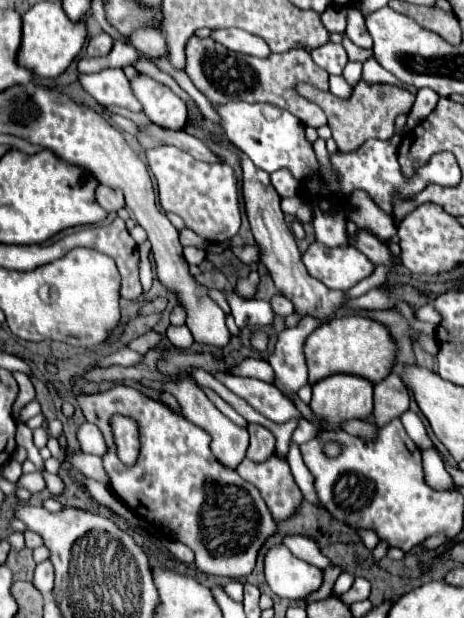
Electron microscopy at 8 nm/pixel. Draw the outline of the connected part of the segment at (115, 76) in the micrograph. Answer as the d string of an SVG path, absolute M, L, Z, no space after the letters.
M104 69L92 75L80 75L80 83L100 105L126 107L130 111L142 111L138 99L130 91L130 81L122 69Z

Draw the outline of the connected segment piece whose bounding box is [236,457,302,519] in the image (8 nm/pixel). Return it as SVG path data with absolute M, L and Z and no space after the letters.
M270 457L264 463L244 459L236 467L236 473L260 491L274 519L288 519L302 501L302 493L294 483L286 461L276 457Z

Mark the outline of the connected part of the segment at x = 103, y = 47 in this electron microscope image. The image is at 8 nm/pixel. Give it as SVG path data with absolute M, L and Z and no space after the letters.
M102 31L102 33L94 35L94 37L90 37L86 51L88 51L90 57L100 57L100 55L106 55L112 49L112 43L114 43L114 39L110 39L110 35L106 35Z

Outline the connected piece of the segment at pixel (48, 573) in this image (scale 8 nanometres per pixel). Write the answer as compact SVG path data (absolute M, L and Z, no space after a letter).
M44 561L36 567L34 571L34 579L32 579L32 585L42 593L50 593L52 587L54 587L54 569L52 569L52 563L50 561Z

